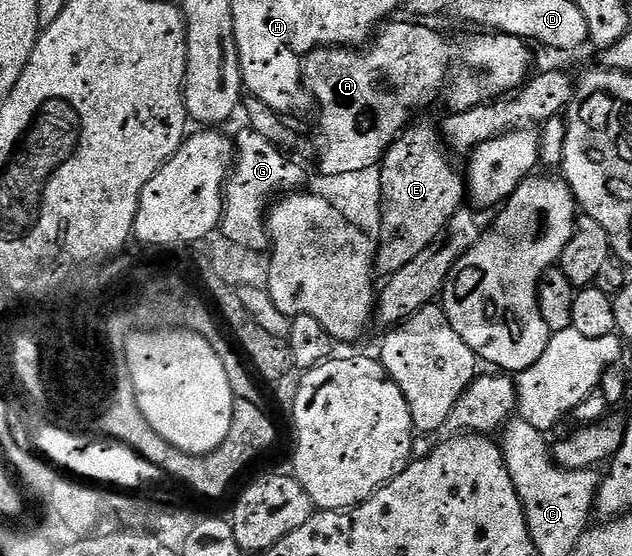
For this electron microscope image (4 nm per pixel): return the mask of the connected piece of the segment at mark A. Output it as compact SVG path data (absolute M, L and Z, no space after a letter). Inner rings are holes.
M387 22L375 36L374 45L363 49L349 47L328 47L312 50L302 63L302 86L307 96L312 95L318 105L318 127L322 137L318 141L319 174L340 175L352 174L381 164L391 144L397 142L413 122L414 113L428 108L436 99L451 70L438 67L439 30L428 28L424 23ZM380 82L390 83L378 87Z

